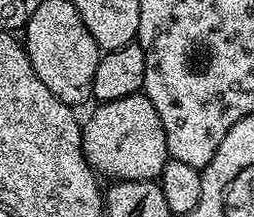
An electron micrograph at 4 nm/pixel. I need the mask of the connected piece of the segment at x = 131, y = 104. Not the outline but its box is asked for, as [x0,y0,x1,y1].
[81,94,170,182]

